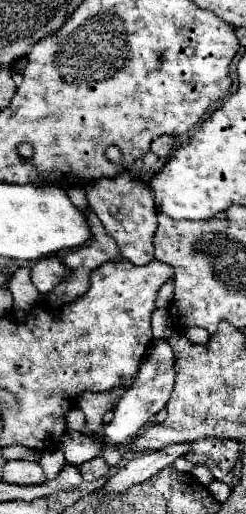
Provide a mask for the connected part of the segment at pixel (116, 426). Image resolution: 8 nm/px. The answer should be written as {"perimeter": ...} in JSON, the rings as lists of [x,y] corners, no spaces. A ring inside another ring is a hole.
{"perimeter":[[[154,340],[150,344],[150,348],[148,348],[148,354],[144,356],[144,362],[140,366],[136,382],[120,398],[112,422],[102,424],[100,430],[96,430],[96,432],[90,432],[84,412],[80,408],[72,408],[66,414],[66,424],[68,424],[68,428],[72,428],[76,432],[82,432],[84,436],[100,440],[102,446],[108,446],[108,444],[120,446],[124,442],[134,440],[150,424],[150,420],[166,406],[166,402],[170,398],[170,392],[172,392],[172,386],[174,386],[174,356],[172,356],[172,348],[170,348],[170,344],[166,340]]]}

